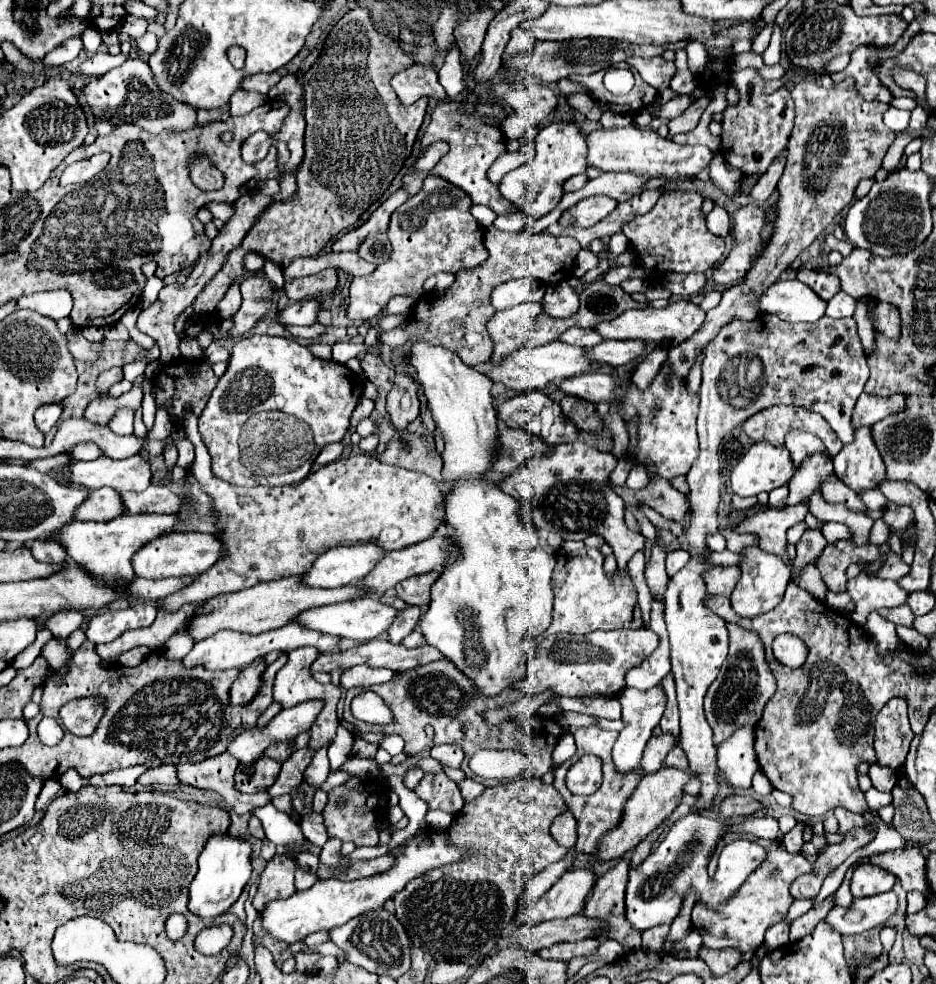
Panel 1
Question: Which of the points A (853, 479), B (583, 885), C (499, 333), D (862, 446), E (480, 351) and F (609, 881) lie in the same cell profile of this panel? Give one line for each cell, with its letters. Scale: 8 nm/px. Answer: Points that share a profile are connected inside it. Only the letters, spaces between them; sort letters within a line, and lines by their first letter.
A D
B
C
E
F

